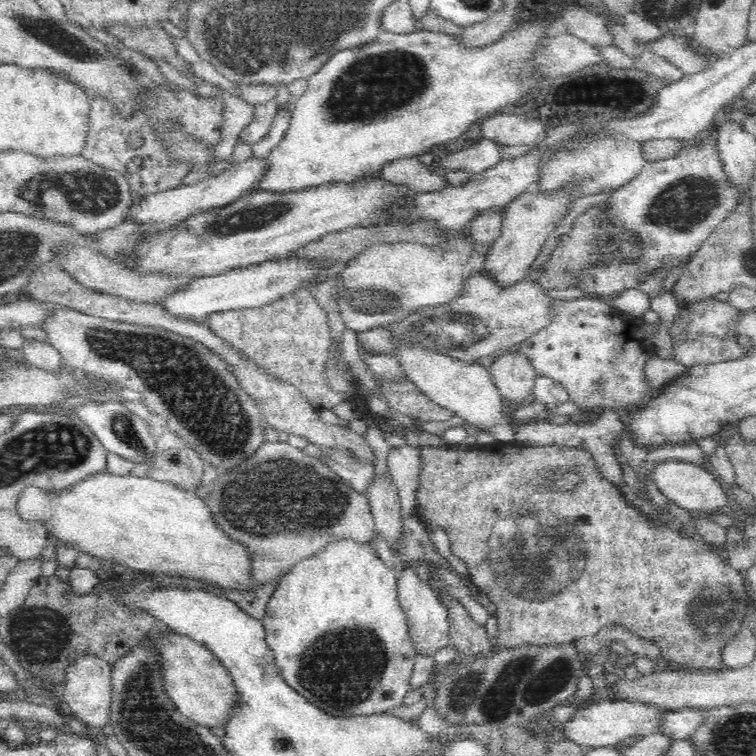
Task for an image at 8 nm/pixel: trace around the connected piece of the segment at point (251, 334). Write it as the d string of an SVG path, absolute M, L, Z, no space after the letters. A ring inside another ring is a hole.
M300 288L294 294L264 306L214 312L208 316L206 323L216 336L234 347L245 360L257 364L270 377L296 387L318 413L322 410L333 411L334 406L348 402L358 406L362 417L371 414L368 408L369 392L361 387L356 376L348 378L354 387L352 394L335 392L327 384L324 370L326 362L330 360L332 332L327 314L316 302L313 291L308 288Z

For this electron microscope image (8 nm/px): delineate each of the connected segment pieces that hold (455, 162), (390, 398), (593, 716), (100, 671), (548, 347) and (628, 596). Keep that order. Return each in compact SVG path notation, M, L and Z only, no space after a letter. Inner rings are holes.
M483 136L474 146L450 156L441 154L436 160L447 170L467 170L470 175L481 174L502 160L502 145Z
M377 377L380 393L386 397L392 411L407 415L412 419L426 422L446 422L455 416L452 410L446 410L424 395L410 380L408 382L387 382Z
M600 700L597 704L577 707L574 718L570 722L558 724L563 734L572 742L580 746L597 749L598 747L617 747L626 738L642 738L646 734L656 734L662 726L662 716L666 710L652 705L627 700Z
M83 654L78 661L66 669L65 684L62 690L64 702L72 709L78 721L92 731L110 724L110 706L112 706L112 666L94 656Z
M578 298L564 301L552 300L552 316L550 324L526 338L515 349L517 354L526 356L532 363L534 370L540 377L546 377L560 383L570 396L570 401L582 411L588 411L598 416L605 411L616 411L626 414L630 408L642 407L653 398L649 382L646 377L646 362L652 358L654 334L659 324L646 325L642 317L633 317L624 312L615 311L605 300L592 298Z
M500 443L474 447L465 451L458 449L445 449L423 446L418 488L415 492L415 514L422 523L434 524L443 528L451 541L451 550L457 558L464 561L469 576L478 588L487 594L497 609L493 615L497 616L497 632L494 640L498 649L518 648L518 646L561 646L576 642L582 636L594 636L604 626L616 624L623 626L640 636L648 638L660 648L662 666L670 669L683 669L698 673L706 671L720 671L724 669L722 650L728 640L738 634L742 629L741 621L748 614L748 602L751 601L750 590L745 586L740 571L730 567L726 561L726 554L697 536L684 537L679 528L673 523L664 523L662 528L653 524L640 510L628 505L620 488L613 482L606 480L597 467L598 461L588 450L556 446L530 446ZM554 470L573 470L579 472L580 478L573 492L561 493L548 485L548 476Z

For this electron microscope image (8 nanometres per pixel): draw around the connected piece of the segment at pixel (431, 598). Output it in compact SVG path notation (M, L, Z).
M408 565L397 570L398 600L408 621L410 640L413 642L417 655L434 657L436 652L450 642L450 621L448 621L448 611L440 603L440 599L430 589L426 583L418 577L414 571L415 566Z

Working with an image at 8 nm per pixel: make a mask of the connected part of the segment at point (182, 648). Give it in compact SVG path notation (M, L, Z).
M170 633L168 637L164 635L155 646L157 646L157 652L160 652L160 661L162 661L160 666L163 689L176 705L178 712L203 727L218 727L227 723L231 717L231 712L239 706L237 706L237 690L232 682L232 677L220 665L220 661L206 647L194 642L187 636L176 633Z

